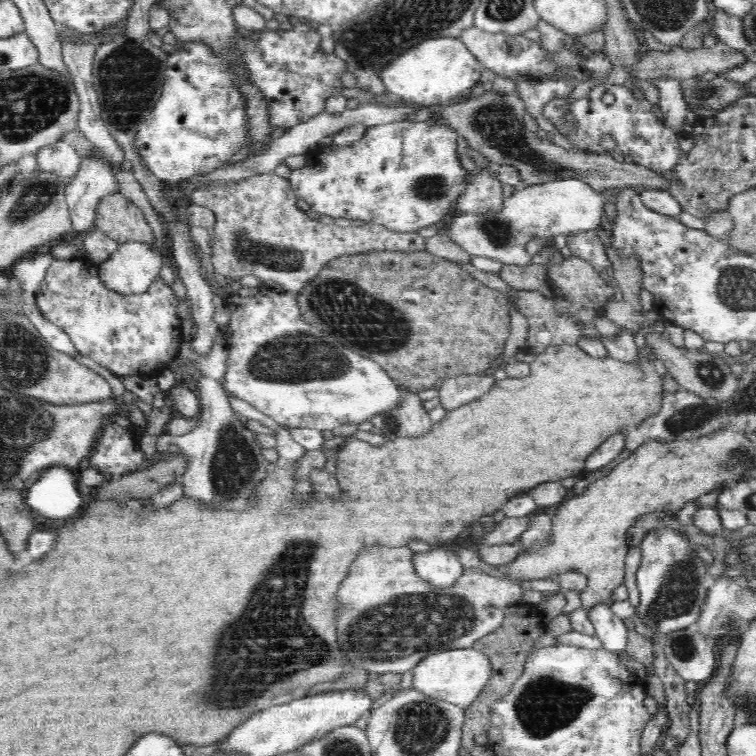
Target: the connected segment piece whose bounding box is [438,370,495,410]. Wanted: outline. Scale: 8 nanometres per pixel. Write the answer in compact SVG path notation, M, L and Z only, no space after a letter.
M493 371L488 372L484 375L458 376L458 378L445 380L438 389L442 408L454 410L458 406L464 406L480 398L484 392L488 392L488 388L495 382Z

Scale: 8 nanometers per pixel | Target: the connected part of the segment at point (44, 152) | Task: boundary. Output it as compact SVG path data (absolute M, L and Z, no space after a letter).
M60 140L40 147L36 152L37 166L58 176L73 176L82 160L82 152Z

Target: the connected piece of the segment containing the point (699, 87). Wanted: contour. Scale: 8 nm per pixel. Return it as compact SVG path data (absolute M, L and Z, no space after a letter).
M722 73L708 81L699 81L698 77L682 79L680 84L688 106L708 113L721 111L735 100L750 95L744 82L726 80Z

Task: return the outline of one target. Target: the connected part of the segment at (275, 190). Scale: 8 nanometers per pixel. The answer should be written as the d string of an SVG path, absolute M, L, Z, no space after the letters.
M273 172L252 176L236 184L208 186L208 188L192 192L190 198L191 203L209 208L215 214L216 224L210 229L210 244L212 245L210 262L215 274L225 276L229 281L252 275L263 283L274 282L274 284L280 284L284 291L297 294L332 260L340 256L361 255L369 251L422 251L426 246L426 238L422 238L417 232L393 232L378 224L370 223L364 226L341 228L336 224L326 226L320 221L310 219L296 205L298 196L294 194L288 179Z

